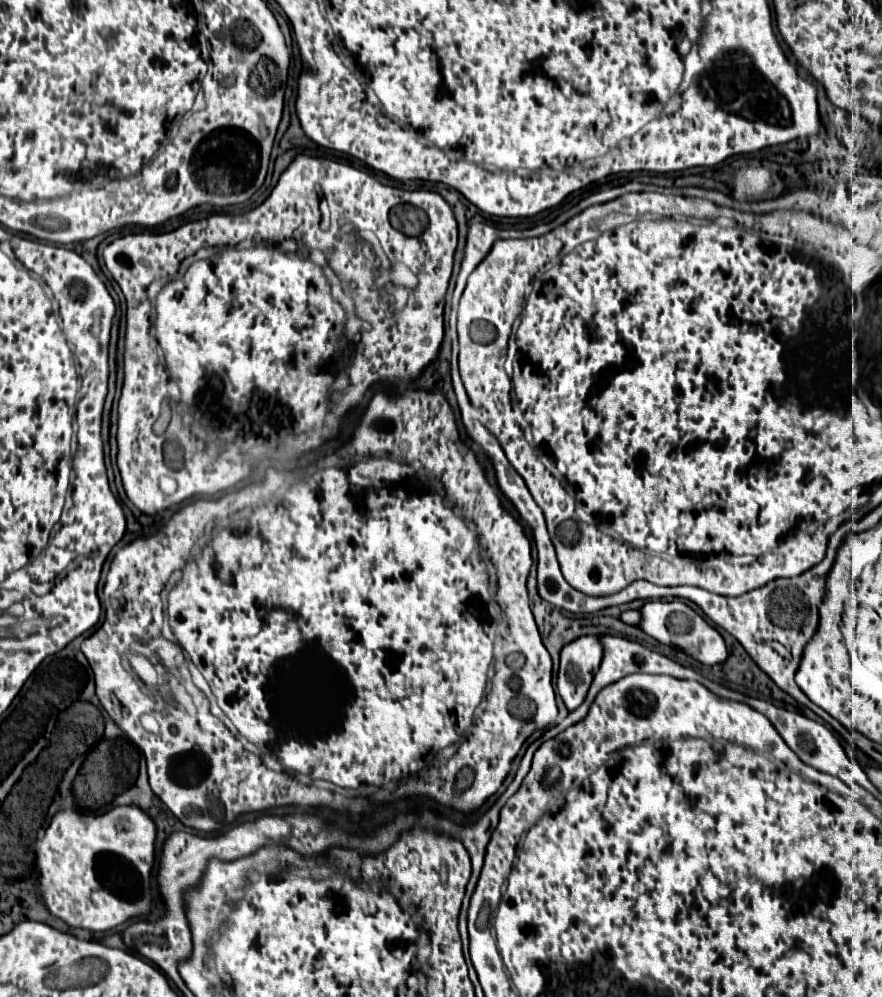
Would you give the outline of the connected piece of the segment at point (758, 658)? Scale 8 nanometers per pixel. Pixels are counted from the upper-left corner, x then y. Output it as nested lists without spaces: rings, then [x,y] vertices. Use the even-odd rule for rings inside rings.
[[[821,568],[821,570],[815,570],[815,572],[805,572],[805,574],[799,574],[799,576],[795,576],[795,578],[777,578],[777,580],[771,580],[769,584],[765,584],[765,586],[761,586],[761,588],[757,588],[757,590],[751,590],[751,592],[747,592],[747,594],[743,594],[743,596],[735,596],[735,598],[727,598],[727,596],[719,596],[719,594],[713,594],[713,592],[707,592],[707,590],[703,590],[703,588],[695,588],[695,586],[673,586],[673,588],[663,588],[663,586],[657,586],[657,584],[651,584],[651,582],[647,582],[647,580],[637,580],[637,582],[633,582],[633,584],[629,584],[621,594],[627,594],[627,598],[643,598],[643,600],[671,600],[671,598],[687,598],[687,600],[691,600],[691,602],[695,602],[715,624],[719,624],[721,628],[725,628],[729,634],[733,634],[739,642],[741,642],[741,646],[747,650],[747,654],[757,662],[757,666],[781,688],[781,690],[785,690],[789,696],[793,696],[797,702],[801,702],[803,706],[807,706],[807,708],[811,708],[815,714],[819,714],[825,722],[829,722],[831,726],[833,726],[833,730],[837,730],[841,736],[847,736],[849,740],[851,740],[851,736],[849,736],[849,730],[843,726],[843,724],[839,724],[835,718],[831,718],[825,710],[821,710],[819,706],[815,706],[803,692],[801,692],[801,688],[795,684],[795,680],[793,680],[793,676],[795,676],[795,672],[797,672],[797,664],[799,664],[799,658],[801,658],[801,650],[803,650],[803,646],[811,640],[811,636],[815,634],[815,630],[817,630],[817,624],[819,624],[819,602],[823,600],[823,590],[825,590],[825,580],[823,580],[823,576],[825,576],[825,570]],[[771,642],[779,642],[789,654],[791,654],[791,658],[789,660],[785,660],[783,656],[779,656],[773,648],[771,648]]]

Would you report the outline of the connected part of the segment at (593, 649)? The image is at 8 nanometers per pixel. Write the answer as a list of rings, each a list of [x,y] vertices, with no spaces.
[[[579,636],[561,650],[561,668],[557,676],[557,692],[565,706],[575,710],[591,686],[603,658],[603,644],[599,636]]]

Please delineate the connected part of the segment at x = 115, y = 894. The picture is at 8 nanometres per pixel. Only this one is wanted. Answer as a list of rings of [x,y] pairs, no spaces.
[[[117,806],[109,812],[85,814],[77,810],[61,810],[45,830],[45,838],[37,844],[39,868],[39,898],[45,908],[71,928],[85,928],[91,932],[111,930],[129,918],[147,916],[153,904],[151,870],[155,862],[157,826],[151,816],[139,806]]]

